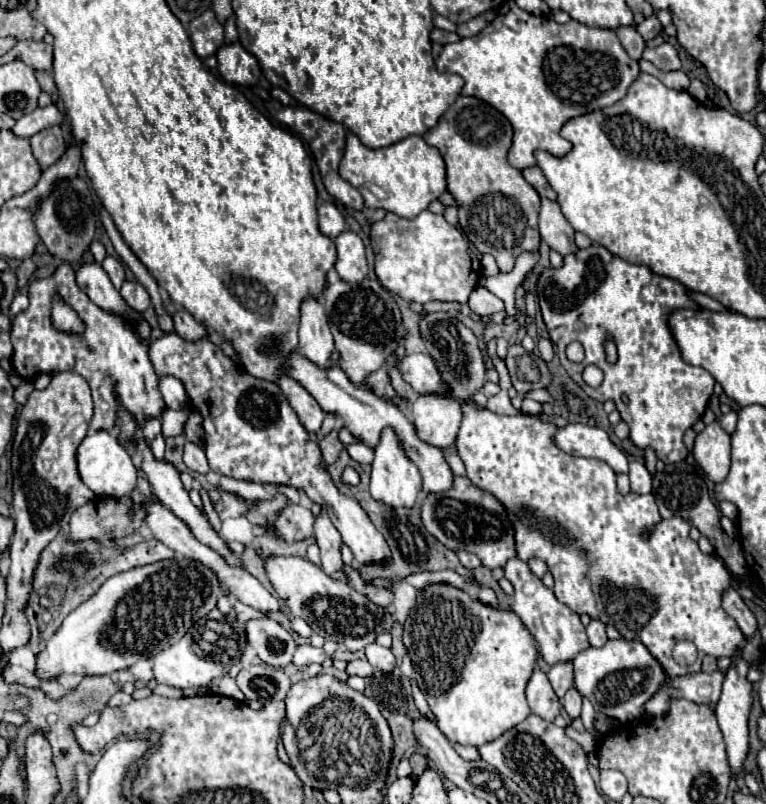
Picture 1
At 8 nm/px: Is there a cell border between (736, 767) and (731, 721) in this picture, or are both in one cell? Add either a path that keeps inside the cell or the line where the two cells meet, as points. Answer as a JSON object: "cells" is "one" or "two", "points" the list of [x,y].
{"cells":"one","points":[[739,744]]}

